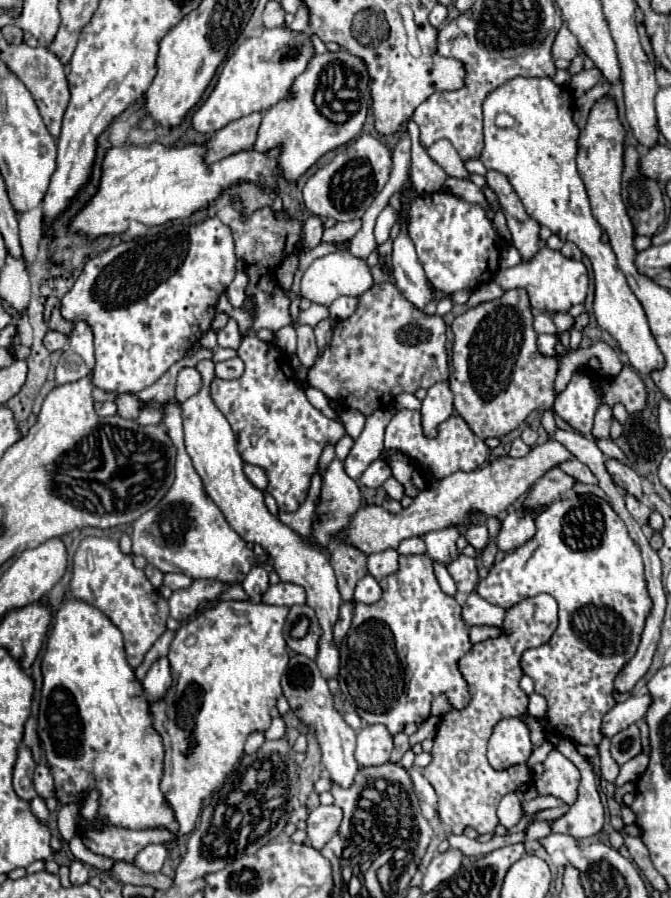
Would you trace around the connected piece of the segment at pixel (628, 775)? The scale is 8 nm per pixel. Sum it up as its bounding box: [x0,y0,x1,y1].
[615,750,649,786]

